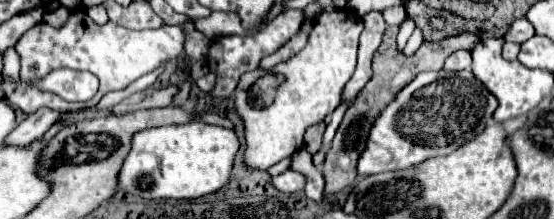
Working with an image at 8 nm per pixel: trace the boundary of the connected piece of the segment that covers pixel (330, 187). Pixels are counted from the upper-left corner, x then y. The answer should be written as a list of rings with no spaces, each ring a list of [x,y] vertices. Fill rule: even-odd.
[[[399,25],[387,27],[385,35],[383,35],[383,43],[379,45],[379,49],[373,55],[373,79],[359,91],[357,99],[353,101],[353,105],[345,111],[341,127],[337,129],[337,135],[333,139],[331,149],[327,151],[325,157],[325,167],[323,167],[323,175],[325,175],[325,197],[331,193],[337,193],[341,189],[345,189],[347,185],[351,185],[357,177],[357,157],[361,153],[361,147],[365,147],[365,137],[369,135],[369,125],[373,123],[373,117],[377,117],[377,113],[389,103],[393,101],[393,97],[397,95],[397,91],[401,91],[411,79],[415,79],[417,73],[421,71],[431,71],[431,69],[441,69],[445,59],[460,49],[471,50],[479,42],[479,38],[472,33],[461,33],[452,37],[447,37],[443,41],[437,43],[423,43],[415,55],[405,57],[403,53],[397,51],[395,45],[395,37],[397,37]]]

